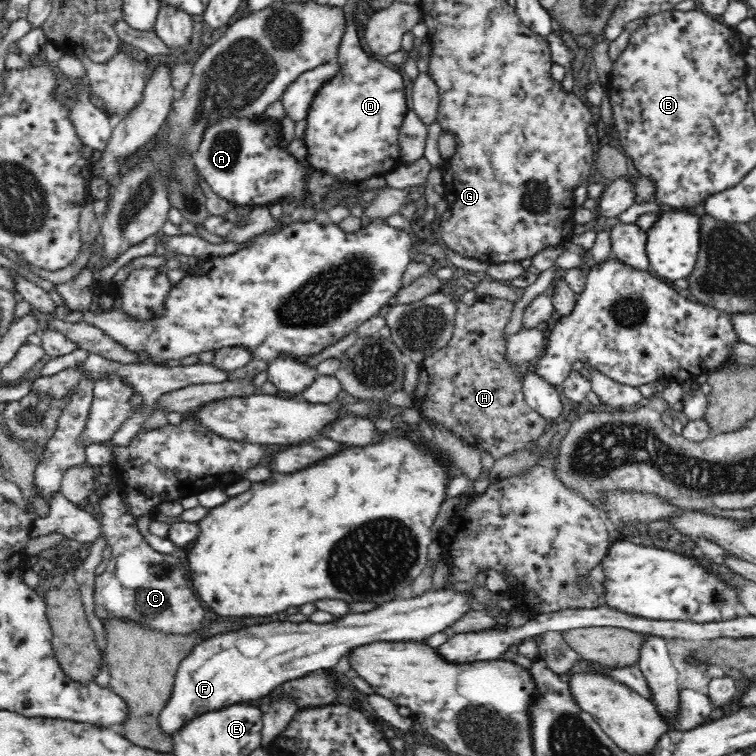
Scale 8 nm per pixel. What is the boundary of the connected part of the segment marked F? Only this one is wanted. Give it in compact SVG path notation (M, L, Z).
M443 588L438 592L428 591L417 598L407 596L403 600L377 605L372 610L362 613L348 613L336 618L328 624L317 624L311 621L300 622L270 622L270 624L254 624L236 632L214 635L193 647L191 654L182 662L174 692L168 706L160 712L160 727L162 731L173 734L182 724L192 717L211 710L223 709L236 703L256 703L264 700L279 684L290 680L304 678L312 672L324 672L333 669L341 657L347 655L351 648L360 645L382 642L412 642L423 641L431 634L444 631L456 622L472 603L466 594L456 594L452 589Z

